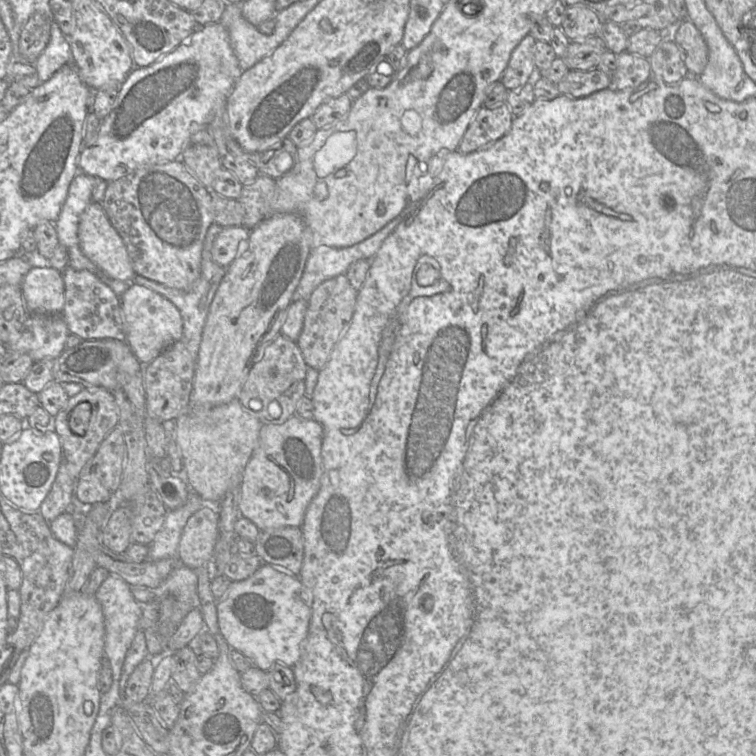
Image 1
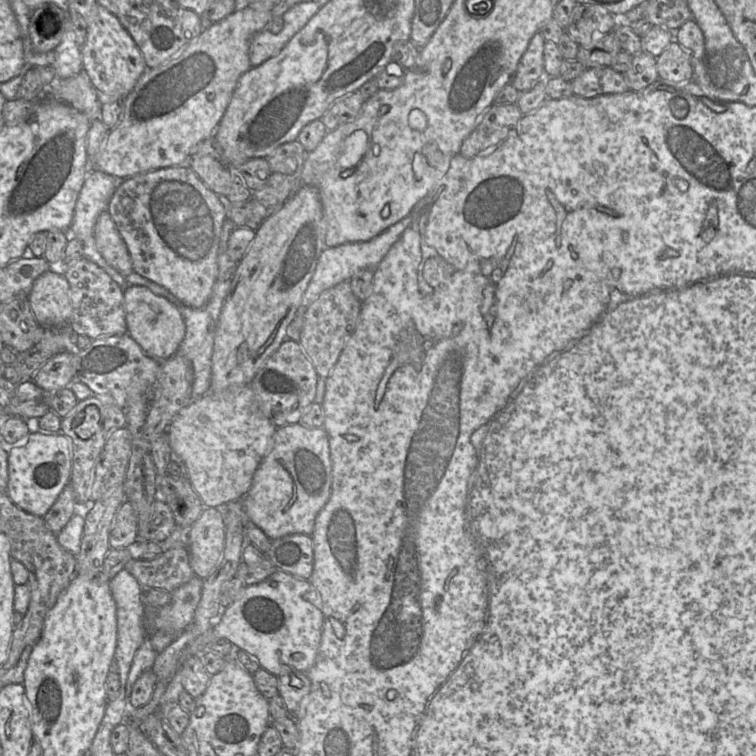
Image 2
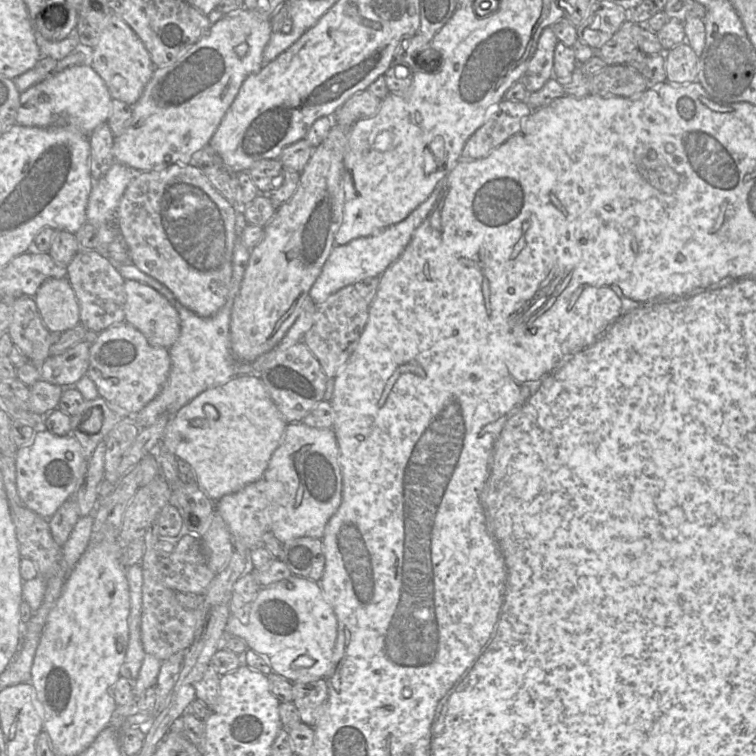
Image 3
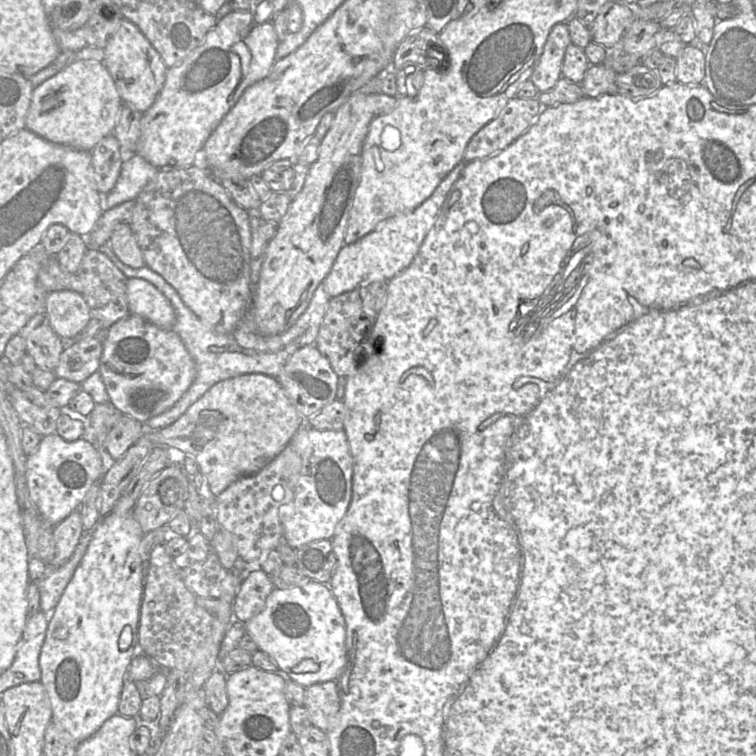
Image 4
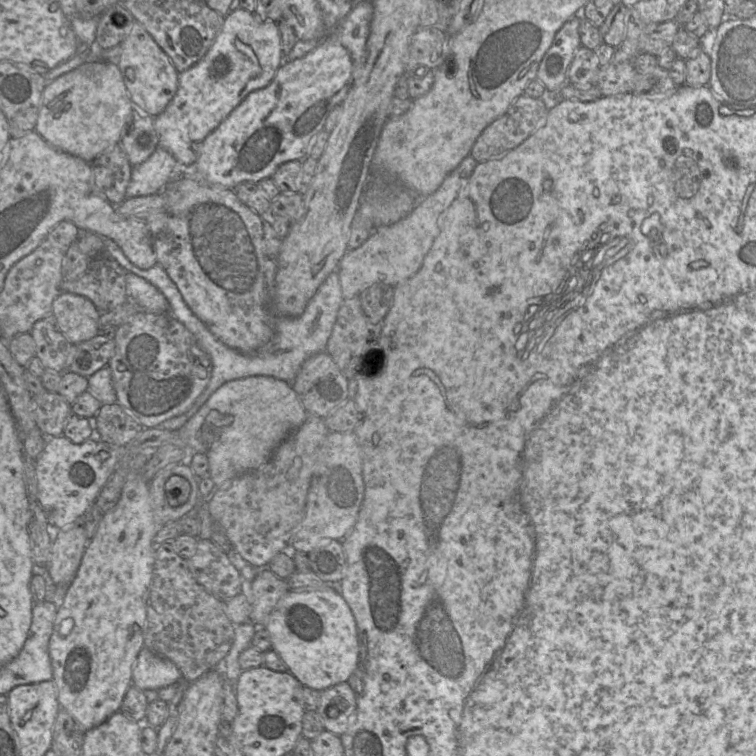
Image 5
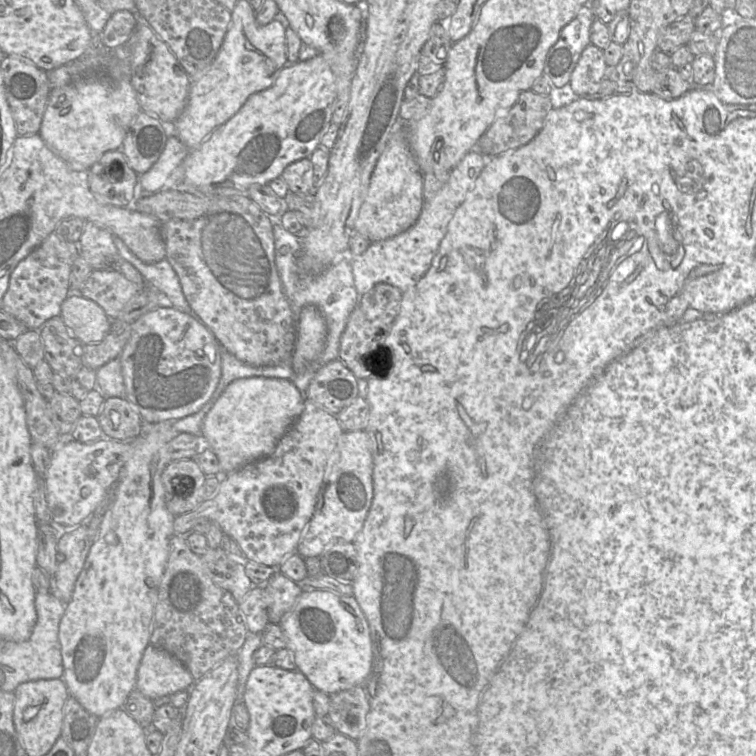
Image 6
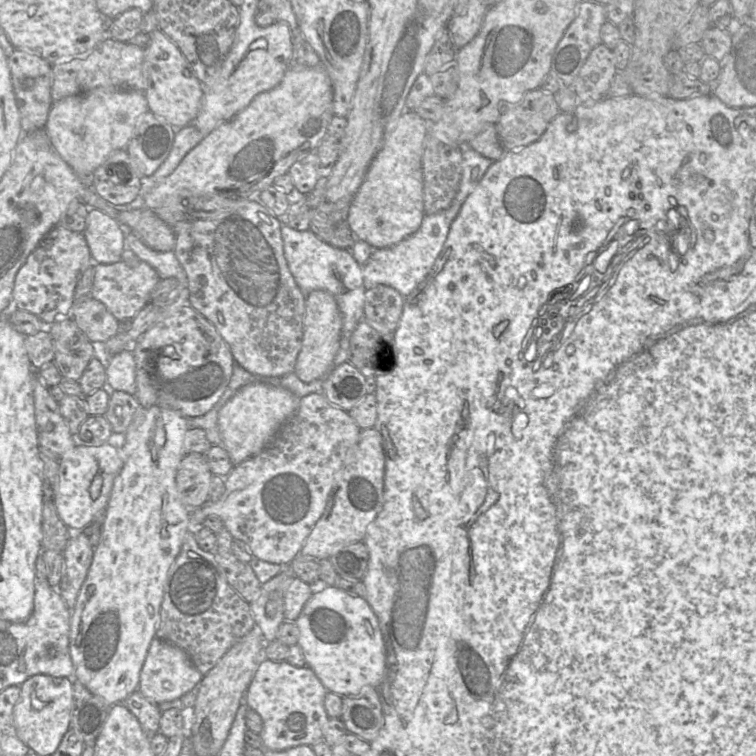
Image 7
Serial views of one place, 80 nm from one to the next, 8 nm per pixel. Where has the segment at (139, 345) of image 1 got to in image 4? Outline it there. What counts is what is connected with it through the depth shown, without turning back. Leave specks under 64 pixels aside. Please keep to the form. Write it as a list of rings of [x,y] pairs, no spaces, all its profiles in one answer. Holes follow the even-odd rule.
[[[140,278],[127,279],[130,314],[138,315],[161,329],[172,329],[175,311],[169,300],[154,285]]]

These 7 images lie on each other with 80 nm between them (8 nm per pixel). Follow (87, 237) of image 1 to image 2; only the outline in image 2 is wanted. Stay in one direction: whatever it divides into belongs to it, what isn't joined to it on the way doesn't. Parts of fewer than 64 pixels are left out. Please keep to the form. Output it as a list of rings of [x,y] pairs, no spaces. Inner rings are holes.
[[[107,211],[102,212],[96,221],[94,239],[97,251],[108,265],[123,277],[133,271],[126,245]]]

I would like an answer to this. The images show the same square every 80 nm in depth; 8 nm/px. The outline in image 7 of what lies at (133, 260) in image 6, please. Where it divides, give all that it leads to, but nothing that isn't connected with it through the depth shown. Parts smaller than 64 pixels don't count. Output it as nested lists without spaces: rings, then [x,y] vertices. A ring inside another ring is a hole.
[[[126,231],[124,248],[132,250],[140,261],[148,263],[157,272],[160,280],[178,279],[181,290],[187,288],[186,274],[173,251],[158,252],[146,246],[133,233]]]

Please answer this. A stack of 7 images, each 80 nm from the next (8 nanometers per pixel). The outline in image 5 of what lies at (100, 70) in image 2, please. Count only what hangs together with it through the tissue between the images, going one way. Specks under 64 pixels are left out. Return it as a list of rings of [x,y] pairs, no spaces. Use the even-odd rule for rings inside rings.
[[[136,20],[119,46],[120,56],[117,66],[131,101],[142,112],[152,117],[158,116],[164,111],[178,89],[179,72],[144,26]]]

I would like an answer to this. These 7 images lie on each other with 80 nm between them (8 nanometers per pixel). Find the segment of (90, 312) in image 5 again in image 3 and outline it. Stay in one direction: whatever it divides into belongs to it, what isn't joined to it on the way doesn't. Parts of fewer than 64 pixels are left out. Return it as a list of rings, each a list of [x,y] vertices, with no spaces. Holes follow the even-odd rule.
[[[67,278],[47,279],[33,298],[52,334],[61,334],[80,324],[79,305]]]

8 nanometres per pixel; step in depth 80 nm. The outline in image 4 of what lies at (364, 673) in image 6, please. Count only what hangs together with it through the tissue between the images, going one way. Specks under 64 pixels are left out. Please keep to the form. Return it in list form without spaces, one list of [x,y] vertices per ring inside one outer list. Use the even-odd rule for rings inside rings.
[[[310,581],[289,589],[274,588],[267,597],[265,607],[244,622],[246,634],[267,653],[280,671],[296,684],[306,688],[316,683],[338,680],[348,663],[347,626],[340,605],[329,584]]]

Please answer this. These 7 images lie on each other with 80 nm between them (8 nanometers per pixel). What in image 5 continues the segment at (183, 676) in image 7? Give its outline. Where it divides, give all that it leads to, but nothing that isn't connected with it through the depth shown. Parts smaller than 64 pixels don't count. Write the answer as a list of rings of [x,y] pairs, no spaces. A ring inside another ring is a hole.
[[[143,647],[132,669],[132,683],[141,690],[157,690],[181,683],[183,676],[170,660]]]

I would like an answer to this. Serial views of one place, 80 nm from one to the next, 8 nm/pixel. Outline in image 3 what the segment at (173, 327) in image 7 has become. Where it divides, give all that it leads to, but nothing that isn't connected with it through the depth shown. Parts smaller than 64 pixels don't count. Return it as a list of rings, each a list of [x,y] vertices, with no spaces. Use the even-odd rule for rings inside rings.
[[[123,322],[98,335],[89,350],[86,376],[95,384],[99,397],[125,410],[129,418],[140,412],[163,389],[171,370],[169,349],[154,347],[135,327]]]

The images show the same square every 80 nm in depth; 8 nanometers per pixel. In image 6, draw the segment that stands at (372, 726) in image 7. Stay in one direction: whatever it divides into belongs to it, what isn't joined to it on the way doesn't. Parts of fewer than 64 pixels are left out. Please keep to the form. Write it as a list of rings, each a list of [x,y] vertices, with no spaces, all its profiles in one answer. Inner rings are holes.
[[[355,686],[329,694],[328,717],[337,732],[357,740],[365,731],[370,701],[367,687]]]

